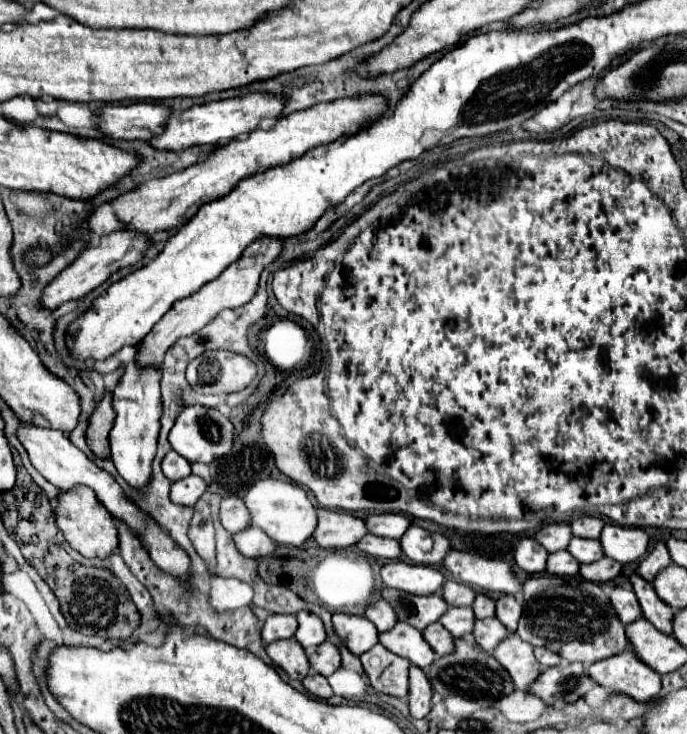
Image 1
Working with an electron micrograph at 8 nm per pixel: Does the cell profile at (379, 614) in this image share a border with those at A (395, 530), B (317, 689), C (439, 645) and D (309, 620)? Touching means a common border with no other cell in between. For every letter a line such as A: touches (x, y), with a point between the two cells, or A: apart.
A: apart
B: apart
C: apart
D: apart

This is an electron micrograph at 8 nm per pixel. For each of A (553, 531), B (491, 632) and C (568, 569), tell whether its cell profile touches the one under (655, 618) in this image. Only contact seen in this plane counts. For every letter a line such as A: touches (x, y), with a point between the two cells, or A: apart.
A: apart
B: apart
C: apart

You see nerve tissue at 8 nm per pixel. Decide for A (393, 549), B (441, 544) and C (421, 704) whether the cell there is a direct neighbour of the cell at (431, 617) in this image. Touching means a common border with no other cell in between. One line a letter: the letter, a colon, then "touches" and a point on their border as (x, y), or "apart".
A: apart
B: apart
C: apart

